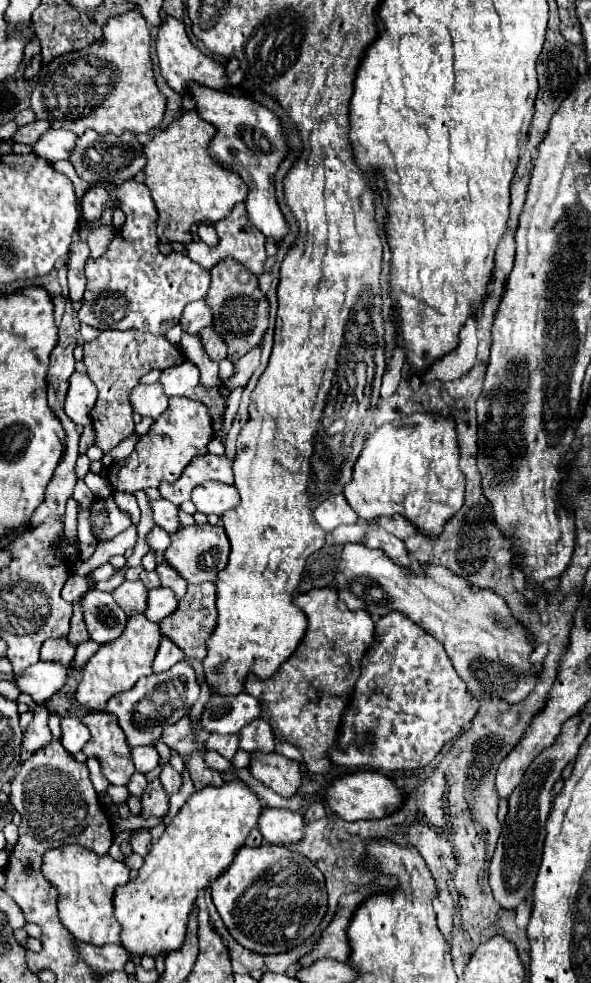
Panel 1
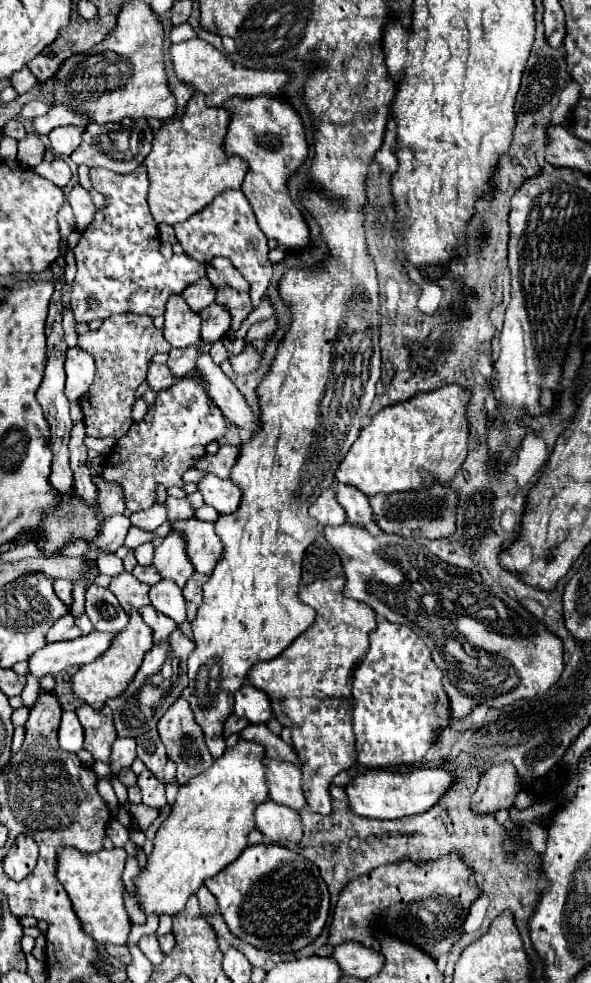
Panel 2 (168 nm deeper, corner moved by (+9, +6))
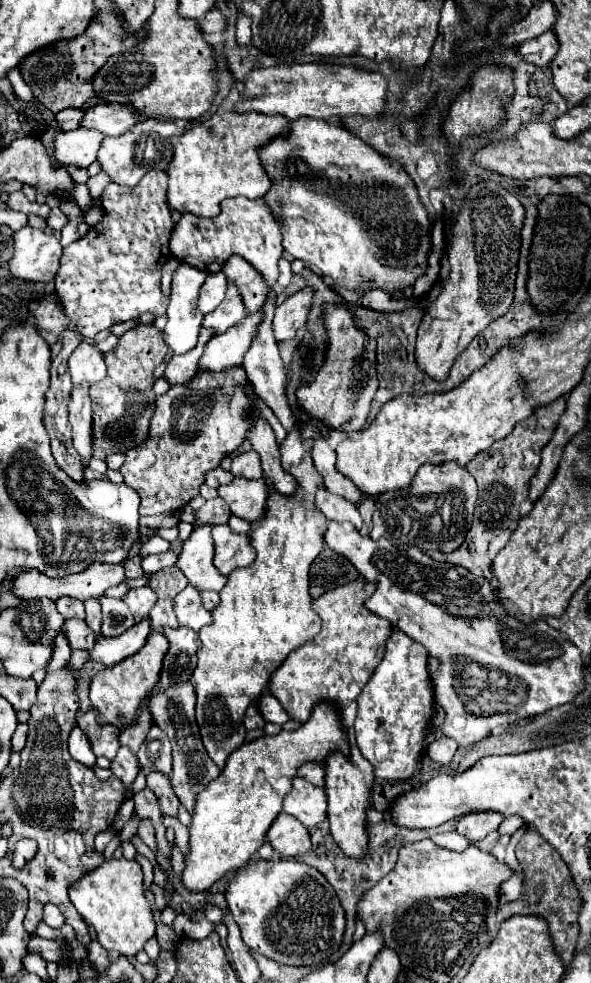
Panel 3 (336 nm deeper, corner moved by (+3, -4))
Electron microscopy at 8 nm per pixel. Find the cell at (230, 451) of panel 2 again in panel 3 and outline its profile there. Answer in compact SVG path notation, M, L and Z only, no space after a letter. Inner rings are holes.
M249 450L241 456L235 456L233 464L231 464L231 472L239 478L263 478L259 454L255 450Z

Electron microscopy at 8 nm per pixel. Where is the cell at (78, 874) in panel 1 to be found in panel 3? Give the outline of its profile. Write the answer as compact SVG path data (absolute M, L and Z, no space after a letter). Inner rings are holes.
M111 858L97 870L81 876L71 888L69 898L85 922L97 930L97 940L105 950L115 950L121 956L133 958L143 950L145 942L155 936L151 904L143 890L143 870L137 860Z

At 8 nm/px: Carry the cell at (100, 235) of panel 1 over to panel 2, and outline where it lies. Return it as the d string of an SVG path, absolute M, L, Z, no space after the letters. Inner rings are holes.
M75 186L69 194L69 204L71 204L71 208L75 212L75 218L77 218L77 230L85 232L87 226L93 222L95 212L97 212L89 192L83 190L81 186Z

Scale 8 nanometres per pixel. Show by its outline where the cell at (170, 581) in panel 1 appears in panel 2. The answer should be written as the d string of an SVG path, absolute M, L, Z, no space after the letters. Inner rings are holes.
M171 532L157 548L153 556L153 566L161 574L161 578L173 580L177 586L185 586L189 576L195 572L187 554L185 542L177 532Z

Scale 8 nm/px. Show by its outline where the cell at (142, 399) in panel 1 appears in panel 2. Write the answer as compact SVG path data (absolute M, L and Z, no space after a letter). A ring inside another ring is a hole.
M149 364L149 372L147 372L147 384L151 390L161 392L167 390L169 386L173 386L175 378L171 376L167 364Z

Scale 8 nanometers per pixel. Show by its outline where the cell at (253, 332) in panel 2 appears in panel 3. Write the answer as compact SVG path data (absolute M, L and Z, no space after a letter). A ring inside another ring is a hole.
M301 288L297 294L289 296L285 302L275 306L275 316L273 316L273 332L277 340L287 340L295 338L297 330L305 326L311 304L313 304L313 288Z

